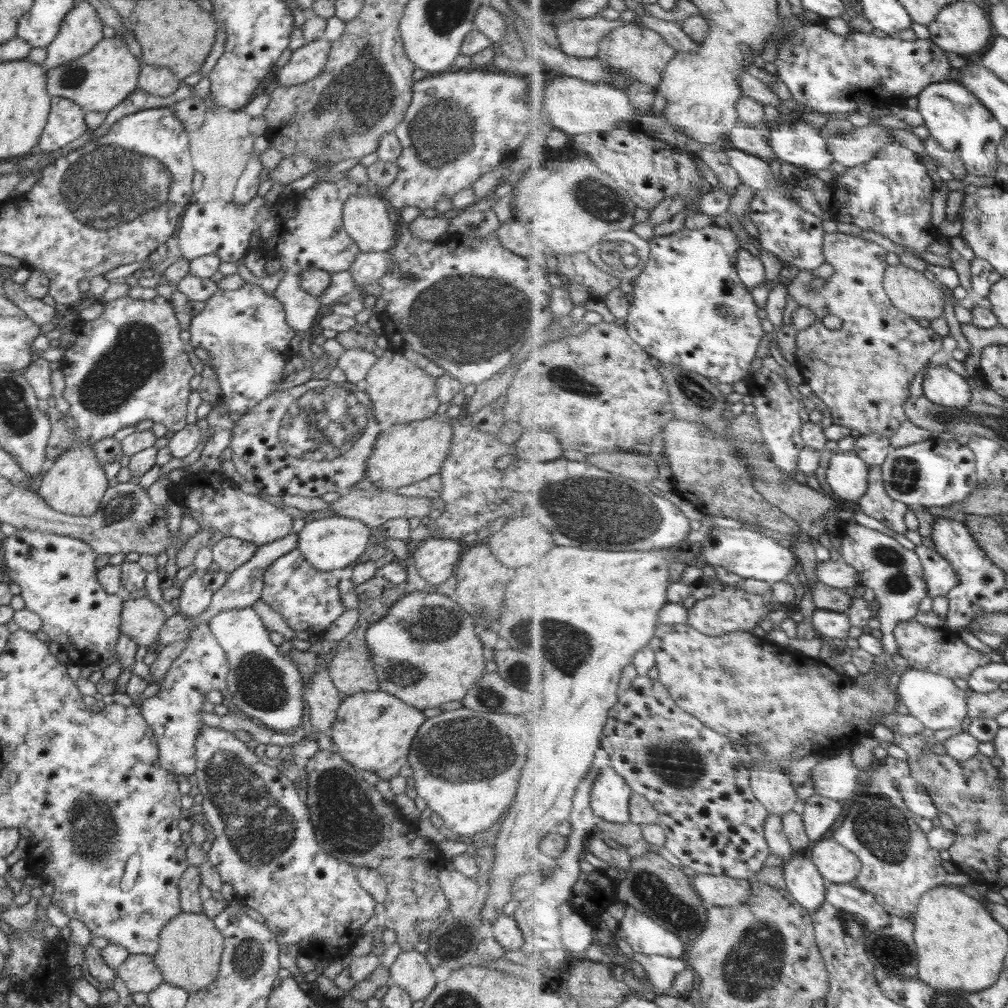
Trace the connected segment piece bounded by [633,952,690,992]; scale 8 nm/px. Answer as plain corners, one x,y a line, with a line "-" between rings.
635,952
633,960
643,966
648,974
647,982
660,992
670,992
676,982
676,974
690,968
689,963
682,957
670,958
669,956
645,955

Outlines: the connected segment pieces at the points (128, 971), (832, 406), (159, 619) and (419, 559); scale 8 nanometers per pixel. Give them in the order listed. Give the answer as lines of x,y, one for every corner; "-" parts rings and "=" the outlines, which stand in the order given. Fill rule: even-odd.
133,955
115,968
118,981
134,992
152,992
159,984
164,983
160,969
156,966
151,955
=
836,232
835,234
827,234
825,236
823,247
824,254
827,256
827,262
832,264
835,268
835,273
828,279
828,284
826,284
822,290
812,290
812,283
814,283
814,280
816,280
817,277
814,275
813,270
802,269
797,272
796,277
789,288
788,305
785,312
785,325
792,325
792,322
794,322
794,312
796,312
798,308
802,308
802,306
811,309
817,315
817,319
813,325
809,326
807,329
800,330
797,334
798,350
795,364
804,376
804,382
809,384
813,389
813,392
828,406
827,413
832,415
834,423
854,428
863,435
878,433
882,436
894,438
894,436
898,434
898,430
900,430
903,424
909,419
906,404
908,399
911,399
913,396
910,394
910,388
912,388
914,378
916,378
928,364
933,364
932,360
938,353
942,352
945,347
945,337
938,334
938,332
931,327
924,328
916,317
910,316
910,314
904,312
903,309
894,305
892,298
888,295
887,289
885,288
885,279
890,264
888,264
888,250
886,250
884,246
880,246
880,244
877,244
876,242
866,241
864,238
858,237
858,235
-
830,314
834,314
840,319
843,319
844,323
841,329
830,330
830,328
826,327
824,318
828,318
=
123,595
120,634
126,635
149,650
158,644
158,634
167,620
165,612
148,596
132,599
=
428,537
411,544
418,574
431,585
442,584
454,575
455,566
465,546
462,541

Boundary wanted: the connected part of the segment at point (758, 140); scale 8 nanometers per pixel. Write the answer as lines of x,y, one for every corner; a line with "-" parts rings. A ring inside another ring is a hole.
740,121
728,134
734,149
744,150
760,159
778,159
770,145
771,130
768,126
754,127

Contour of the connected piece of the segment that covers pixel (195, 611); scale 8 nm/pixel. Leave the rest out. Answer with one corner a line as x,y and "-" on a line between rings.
199,571
192,573
183,582
180,596
176,599
177,612
194,619
200,616
211,603
213,592
208,590
203,583
202,574

